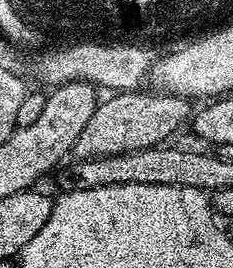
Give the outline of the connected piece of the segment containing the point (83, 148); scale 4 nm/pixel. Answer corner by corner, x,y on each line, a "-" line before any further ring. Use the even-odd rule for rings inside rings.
163,90
144,92
117,92
109,95
109,100
101,99
96,105
86,130
78,134
75,155
81,160
137,152
163,145
180,127
190,120
189,101
183,96
169,96

